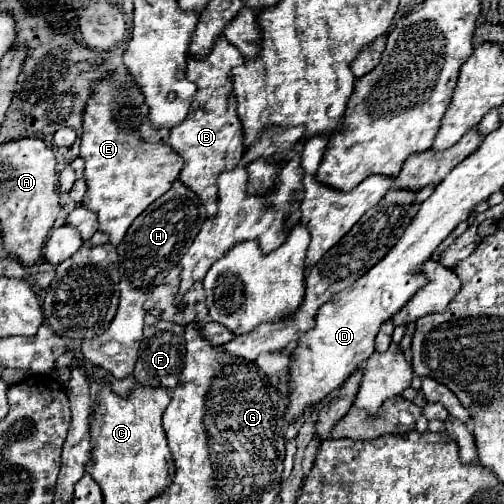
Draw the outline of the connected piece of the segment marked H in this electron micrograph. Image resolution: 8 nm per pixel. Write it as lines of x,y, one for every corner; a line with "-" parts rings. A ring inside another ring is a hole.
176,180
166,194
162,194
152,206
148,206
128,228
122,244
118,244
120,256
120,304
116,316
108,330
100,336
82,342
82,354
88,362
102,366
114,378
126,378
132,374
138,348
142,344
142,326
144,326
144,302
150,292
164,280
164,276
180,262
184,252
190,248
200,226
206,220
206,210
200,204
198,196

